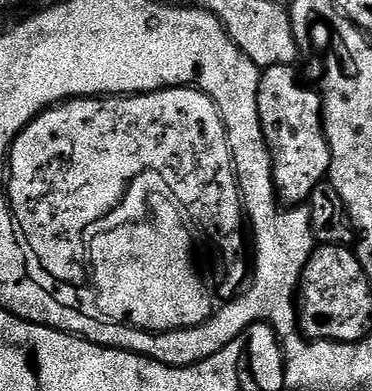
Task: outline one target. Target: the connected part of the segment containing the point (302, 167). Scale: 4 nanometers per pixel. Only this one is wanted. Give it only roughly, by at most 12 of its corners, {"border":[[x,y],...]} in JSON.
{"border":[[265,68],[260,125],[284,206],[325,183],[321,93]]}

